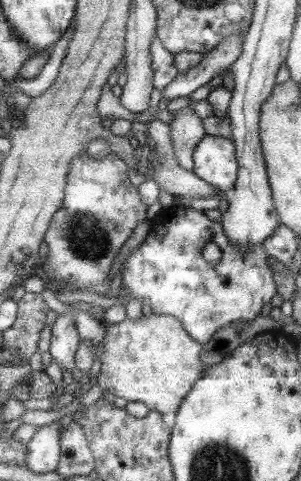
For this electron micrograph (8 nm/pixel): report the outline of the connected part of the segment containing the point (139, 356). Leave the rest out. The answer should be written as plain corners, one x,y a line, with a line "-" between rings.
156,314
141,316
139,319
123,319
115,325
106,324
107,333
103,343
103,353
100,356
101,368
97,384
105,386
113,395
123,397
127,401
141,401
151,411
169,413
177,411
190,393
193,383
201,379
205,367
201,360
203,344
198,343
187,333
175,316

